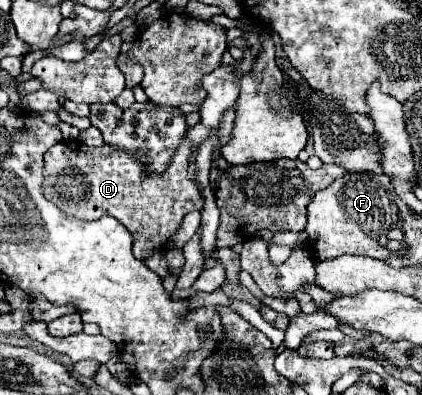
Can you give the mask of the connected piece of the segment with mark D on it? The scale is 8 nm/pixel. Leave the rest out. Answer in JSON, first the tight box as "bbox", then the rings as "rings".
{"bbox":[45,132,203,260],"rings":[[[185,132],[163,174],[147,172],[139,160],[139,150],[121,150],[113,146],[91,148],[81,140],[67,140],[45,154],[45,196],[79,220],[97,220],[107,214],[117,218],[133,236],[133,254],[139,260],[163,252],[165,240],[181,226],[187,212],[203,208],[203,198],[195,182],[187,176],[193,144]]]}

